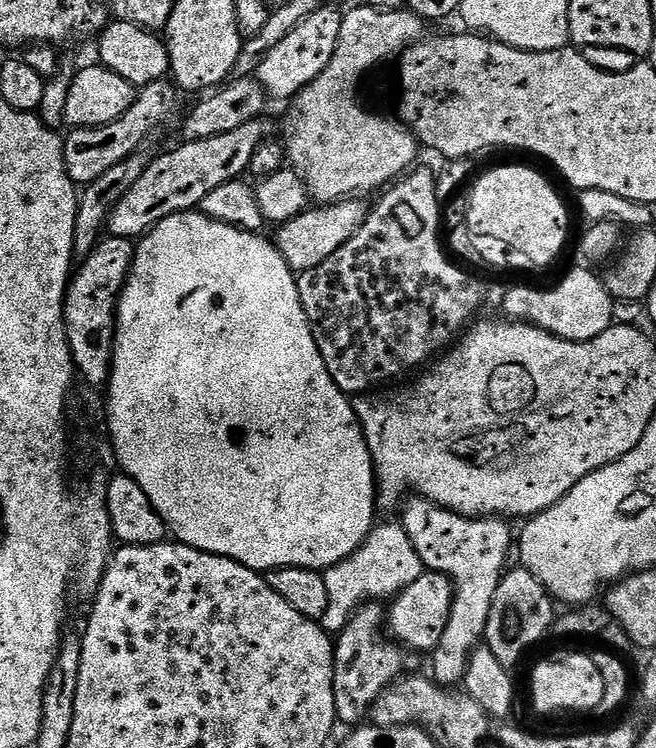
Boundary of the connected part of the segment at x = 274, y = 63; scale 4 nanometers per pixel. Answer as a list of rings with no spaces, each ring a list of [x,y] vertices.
[[[335,7],[319,8],[310,18],[306,18],[274,50],[270,50],[262,58],[258,70],[254,73],[254,78],[263,86],[265,93],[273,101],[291,101],[292,97],[297,96],[326,66],[330,66],[330,58],[334,58],[334,46],[338,46],[338,30],[342,30],[342,15],[339,11],[335,12]]]

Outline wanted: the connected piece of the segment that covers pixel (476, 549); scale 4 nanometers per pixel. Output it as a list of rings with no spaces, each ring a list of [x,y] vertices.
[[[419,498],[409,499],[403,508],[404,529],[406,534],[410,534],[410,542],[414,542],[414,550],[418,550],[418,558],[422,558],[425,569],[442,574],[452,582],[450,622],[446,622],[446,630],[442,630],[442,642],[438,642],[430,654],[430,676],[437,684],[456,686],[464,679],[472,651],[481,647],[484,640],[490,606],[494,606],[494,594],[509,567],[508,551],[514,548],[514,528],[512,532],[508,525],[511,523],[504,518],[459,516]]]

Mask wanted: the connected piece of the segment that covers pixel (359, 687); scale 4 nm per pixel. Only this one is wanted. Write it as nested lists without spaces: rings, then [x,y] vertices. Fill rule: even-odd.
[[[376,602],[363,604],[334,640],[334,706],[337,721],[341,725],[359,725],[363,721],[360,719],[371,713],[376,699],[409,671],[407,655],[409,653],[401,645],[386,635],[385,609]]]

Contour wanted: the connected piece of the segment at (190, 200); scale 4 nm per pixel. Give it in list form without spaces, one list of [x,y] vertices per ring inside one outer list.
[[[263,119],[248,122],[238,130],[230,130],[230,134],[218,134],[218,138],[190,140],[181,143],[181,148],[173,152],[164,152],[157,160],[148,160],[146,170],[126,198],[114,206],[106,225],[108,236],[117,236],[135,241],[158,222],[170,218],[175,212],[190,212],[199,209],[202,198],[231,180],[241,179],[248,172],[250,158],[254,158],[254,150],[265,139]]]

